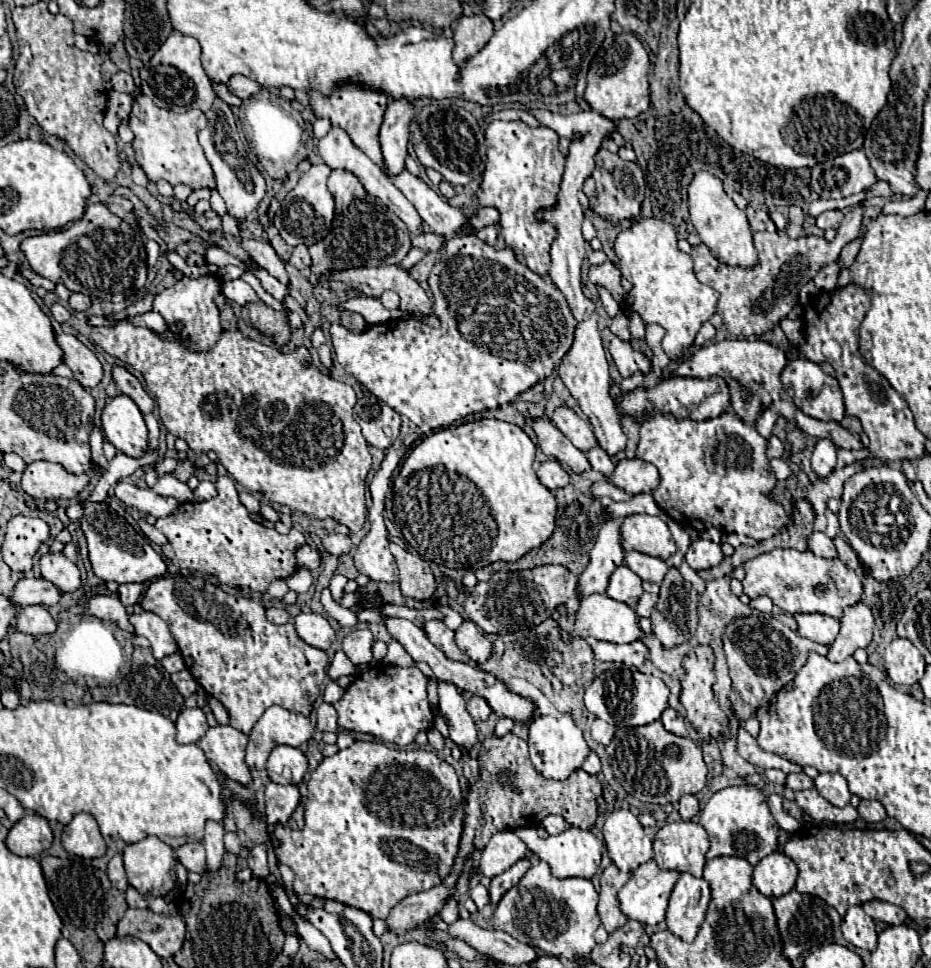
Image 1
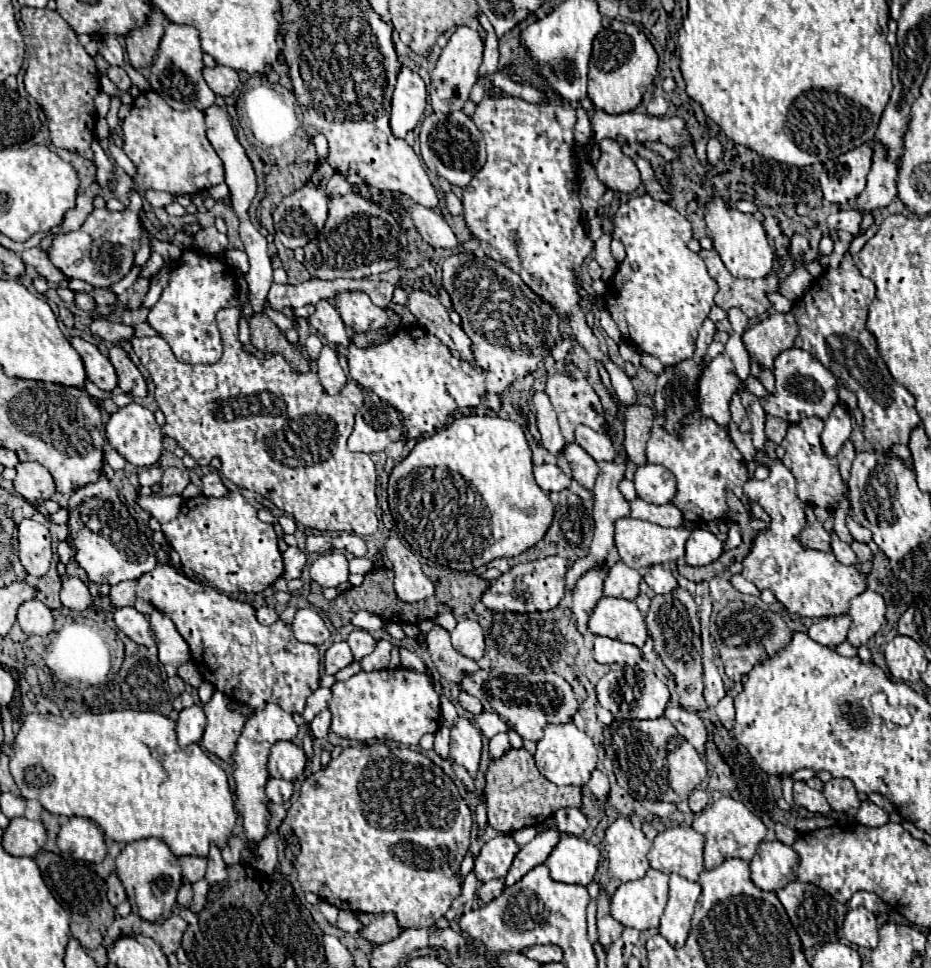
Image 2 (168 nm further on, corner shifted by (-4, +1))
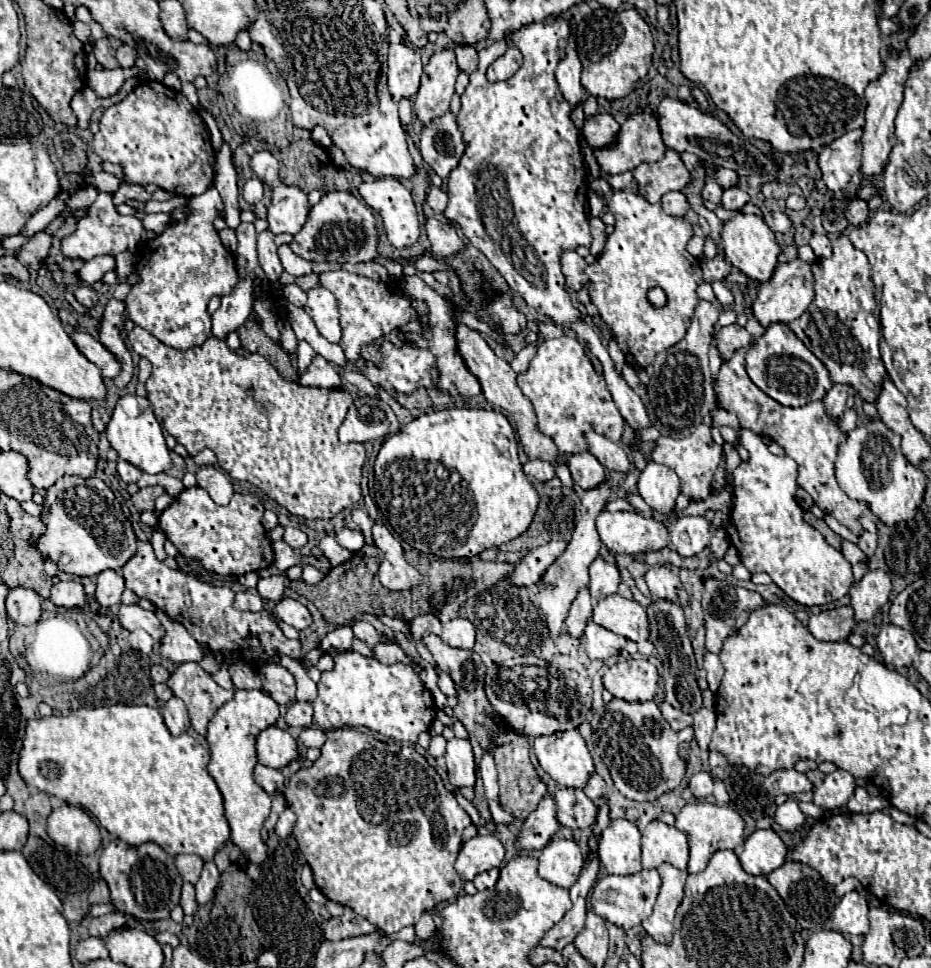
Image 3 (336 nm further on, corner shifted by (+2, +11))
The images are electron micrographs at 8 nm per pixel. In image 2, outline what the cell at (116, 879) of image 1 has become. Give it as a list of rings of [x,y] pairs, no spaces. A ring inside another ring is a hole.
[[[115,871],[107,877],[107,897],[109,897],[109,903],[115,905],[115,907],[117,907],[121,901],[127,899],[127,895],[125,895],[125,887],[123,887],[123,883],[117,879]]]

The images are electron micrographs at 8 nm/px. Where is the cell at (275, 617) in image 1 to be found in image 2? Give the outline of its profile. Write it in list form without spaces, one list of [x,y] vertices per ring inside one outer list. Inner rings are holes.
[[[259,607],[257,609],[257,619],[259,623],[265,623],[265,625],[273,625],[275,621],[279,621],[279,615],[273,607]]]

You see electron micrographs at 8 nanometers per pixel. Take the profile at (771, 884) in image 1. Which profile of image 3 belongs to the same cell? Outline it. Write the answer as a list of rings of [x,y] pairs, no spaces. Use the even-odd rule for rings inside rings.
[[[757,829],[747,837],[739,861],[749,875],[769,875],[785,863],[785,857],[787,847],[781,837],[773,829]]]

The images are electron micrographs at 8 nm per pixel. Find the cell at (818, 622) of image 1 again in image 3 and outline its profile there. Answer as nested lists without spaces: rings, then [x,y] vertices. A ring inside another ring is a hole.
[[[851,605],[835,607],[809,617],[809,631],[819,641],[843,641],[851,635],[853,627],[855,627],[855,617]]]

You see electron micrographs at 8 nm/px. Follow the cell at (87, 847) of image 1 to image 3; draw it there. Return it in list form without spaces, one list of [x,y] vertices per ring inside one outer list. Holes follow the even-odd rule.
[[[73,805],[57,807],[47,817],[49,837],[79,855],[93,855],[101,847],[101,833],[87,811]]]

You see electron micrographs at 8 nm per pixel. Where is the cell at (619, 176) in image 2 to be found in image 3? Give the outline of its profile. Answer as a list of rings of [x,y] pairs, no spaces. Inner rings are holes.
[[[595,113],[593,117],[587,117],[583,123],[583,135],[591,149],[611,145],[615,139],[615,133],[619,131],[619,123],[609,113]]]

